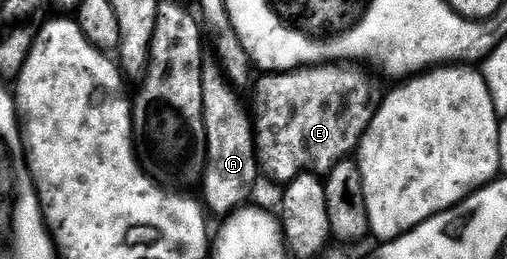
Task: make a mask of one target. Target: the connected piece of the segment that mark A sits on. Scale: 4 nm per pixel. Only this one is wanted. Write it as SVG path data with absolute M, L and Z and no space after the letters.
M210 69L202 72L204 93L204 129L206 130L206 169L202 172L200 190L204 206L211 216L241 212L251 202L254 182L260 175L260 158L256 146L256 131L234 97L233 88L225 76Z

